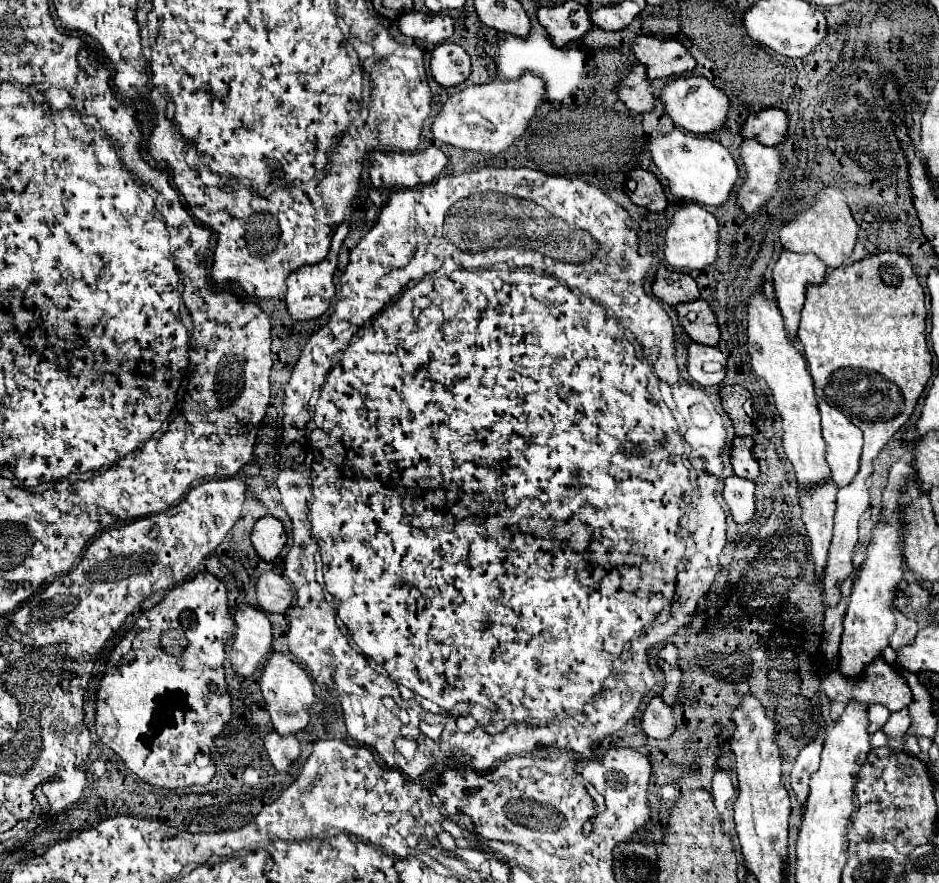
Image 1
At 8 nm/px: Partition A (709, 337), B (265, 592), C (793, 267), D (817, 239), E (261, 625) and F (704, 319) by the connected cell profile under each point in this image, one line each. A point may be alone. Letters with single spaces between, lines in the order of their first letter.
A F
B
C
D
E

